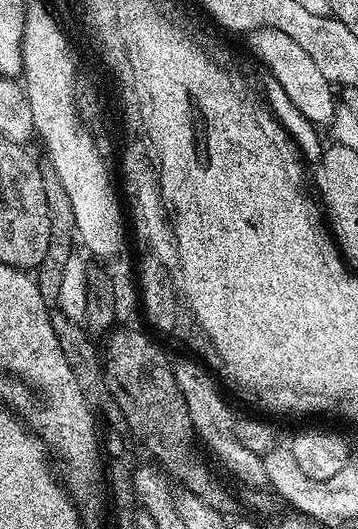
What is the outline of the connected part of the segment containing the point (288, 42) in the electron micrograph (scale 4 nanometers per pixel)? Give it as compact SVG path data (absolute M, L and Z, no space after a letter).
M255 29L249 32L248 39L250 39L251 48L249 47L249 50L252 52L253 58L262 67L263 65L267 67L268 75L280 83L285 93L288 93L289 100L296 105L296 109L304 115L307 121L313 123L318 129L322 129L325 123L326 126L333 124L336 110L335 88L326 80L324 73L320 73L320 69L316 69L315 63L308 57L308 53L304 53L304 49L300 49L300 45L296 45L296 41L292 41L292 37L279 31Z

